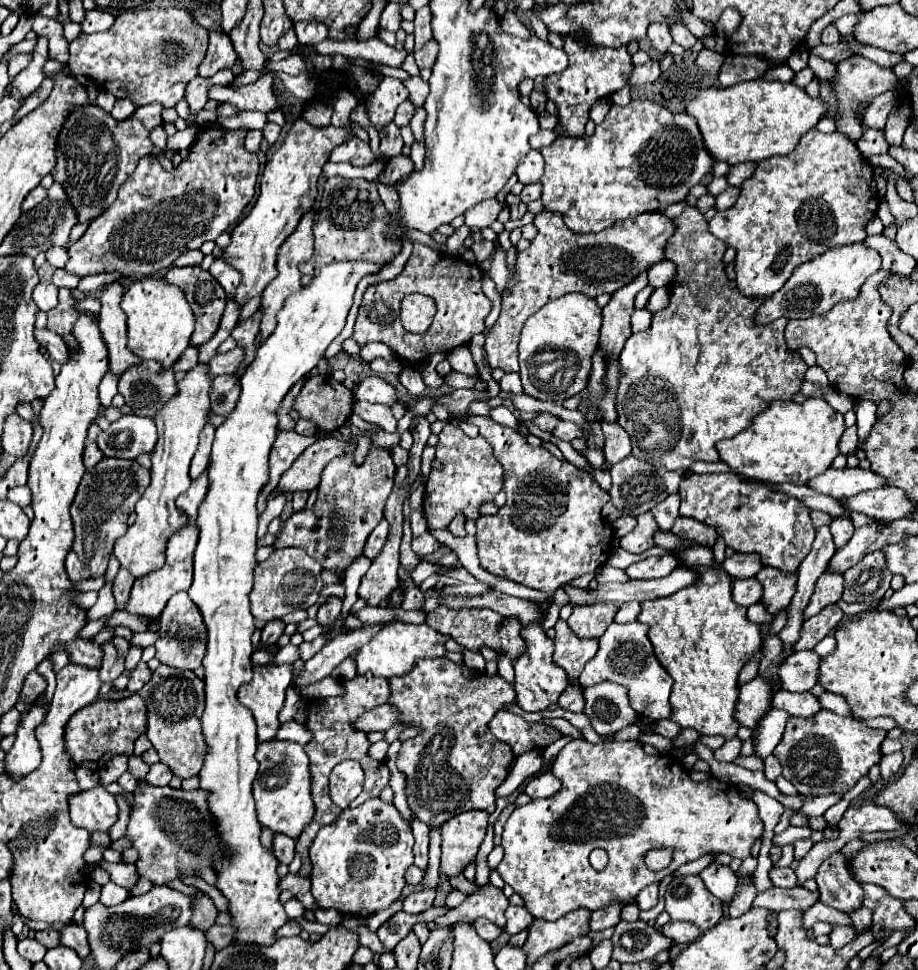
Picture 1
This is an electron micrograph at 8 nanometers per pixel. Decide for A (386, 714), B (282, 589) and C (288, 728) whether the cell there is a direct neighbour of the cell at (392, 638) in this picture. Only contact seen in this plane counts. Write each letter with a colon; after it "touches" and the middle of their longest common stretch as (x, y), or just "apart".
A: apart
B: apart
C: apart

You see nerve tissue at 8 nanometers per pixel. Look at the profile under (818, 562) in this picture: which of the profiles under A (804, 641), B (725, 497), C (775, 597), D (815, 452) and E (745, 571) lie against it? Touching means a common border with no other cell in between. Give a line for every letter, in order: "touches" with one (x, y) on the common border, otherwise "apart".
A: touches (798, 635)
B: touches (809, 550)
C: touches (796, 588)
D: apart
E: apart

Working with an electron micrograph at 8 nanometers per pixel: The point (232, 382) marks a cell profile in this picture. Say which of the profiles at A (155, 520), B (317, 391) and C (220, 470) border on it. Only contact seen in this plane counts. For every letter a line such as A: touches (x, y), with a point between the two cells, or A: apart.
A: touches (209, 394)
B: apart
C: touches (239, 396)

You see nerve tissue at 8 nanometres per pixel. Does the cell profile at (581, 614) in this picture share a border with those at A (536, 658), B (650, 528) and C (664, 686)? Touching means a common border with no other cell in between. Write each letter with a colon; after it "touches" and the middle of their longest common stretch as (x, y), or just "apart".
A: apart
B: apart
C: touches (605, 630)

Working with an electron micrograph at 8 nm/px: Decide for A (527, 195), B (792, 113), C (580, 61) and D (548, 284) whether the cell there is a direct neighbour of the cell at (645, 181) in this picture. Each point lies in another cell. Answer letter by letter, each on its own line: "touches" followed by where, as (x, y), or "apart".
A: touches (541, 190)
B: touches (701, 135)
C: touches (571, 137)
D: touches (600, 230)

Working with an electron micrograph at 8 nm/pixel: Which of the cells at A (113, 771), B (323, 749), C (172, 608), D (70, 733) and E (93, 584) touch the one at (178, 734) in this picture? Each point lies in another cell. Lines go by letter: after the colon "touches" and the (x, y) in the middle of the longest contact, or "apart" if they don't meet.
A: apart
B: apart
C: touches (175, 667)
D: touches (146, 710)
E: apart

